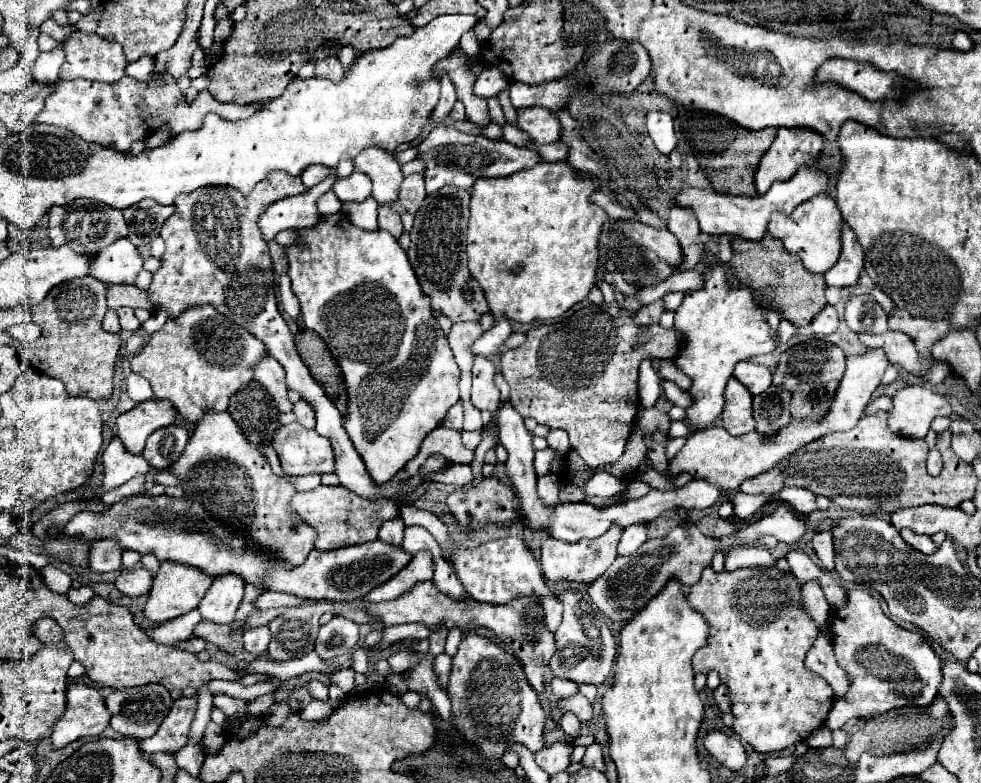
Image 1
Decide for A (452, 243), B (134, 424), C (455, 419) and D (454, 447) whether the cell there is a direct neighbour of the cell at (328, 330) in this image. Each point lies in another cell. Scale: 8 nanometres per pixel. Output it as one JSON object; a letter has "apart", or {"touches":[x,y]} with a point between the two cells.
{"A":{"touches":[419,284]},"B":"apart","C":{"touches":[447,412]},"D":{"touches":[421,446]}}

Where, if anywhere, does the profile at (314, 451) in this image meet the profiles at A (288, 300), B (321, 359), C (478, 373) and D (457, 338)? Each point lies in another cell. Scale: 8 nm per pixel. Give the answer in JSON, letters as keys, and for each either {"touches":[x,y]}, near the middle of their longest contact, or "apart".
{"A":"apart","B":"apart","C":"apart","D":"apart"}

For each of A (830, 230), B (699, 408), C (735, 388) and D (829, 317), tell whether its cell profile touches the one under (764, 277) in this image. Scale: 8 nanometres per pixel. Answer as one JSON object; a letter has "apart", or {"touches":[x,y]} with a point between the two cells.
{"A":{"touches":[793,254]},"B":{"touches":[746,286]},"C":"apart","D":{"touches":[817,314]}}

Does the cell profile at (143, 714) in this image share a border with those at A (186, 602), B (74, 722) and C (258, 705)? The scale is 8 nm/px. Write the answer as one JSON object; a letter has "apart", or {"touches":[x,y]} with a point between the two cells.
{"A":"apart","B":{"touches":[107,710]},"C":"apart"}

